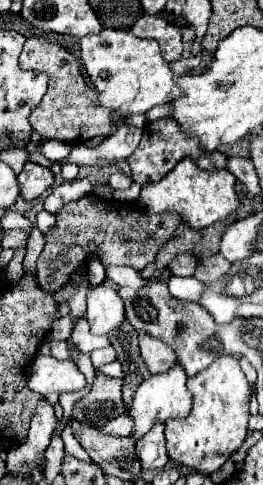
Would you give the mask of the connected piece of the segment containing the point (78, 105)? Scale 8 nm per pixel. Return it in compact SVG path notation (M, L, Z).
M27 38L19 64L23 70L43 70L49 74L49 90L43 102L33 110L29 122L35 132L47 140L63 140L71 146L83 144L93 136L111 136L117 126L113 124L111 110L99 104L99 94L81 76L81 64L61 46L45 38Z

